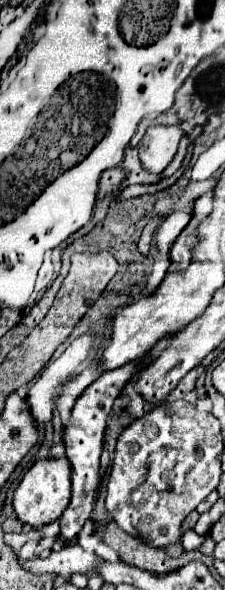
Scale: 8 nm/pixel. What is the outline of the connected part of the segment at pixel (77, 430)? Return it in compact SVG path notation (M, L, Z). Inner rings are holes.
M139 360L125 364L117 370L103 372L77 398L77 402L71 410L71 418L69 418L69 424L65 426L65 434L63 434L63 444L67 448L67 460L71 462L71 502L59 518L59 526L61 526L59 536L65 538L67 542L71 542L79 534L83 524L89 520L89 514L91 514L91 508L95 502L95 492L99 486L99 458L101 458L101 450L103 450L103 430L107 426L109 410L113 408L113 402L125 388L125 384L135 376L137 366L139 366Z

